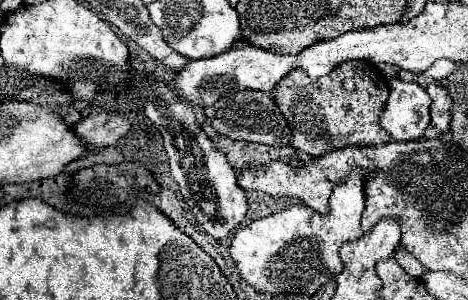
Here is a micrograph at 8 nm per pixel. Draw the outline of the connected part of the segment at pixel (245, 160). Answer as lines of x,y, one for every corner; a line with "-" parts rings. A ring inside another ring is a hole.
209,123
203,125
203,131
211,137
211,141
215,143
215,147
219,147
229,163
235,169
243,169
243,167
259,167
267,161
273,159
283,159
287,163
293,163
295,167
301,167
303,163
295,157
295,151
291,151
291,147
267,147
267,145
259,145
259,143
247,143
247,141
233,141
227,139
223,135
219,135
213,127
209,127

